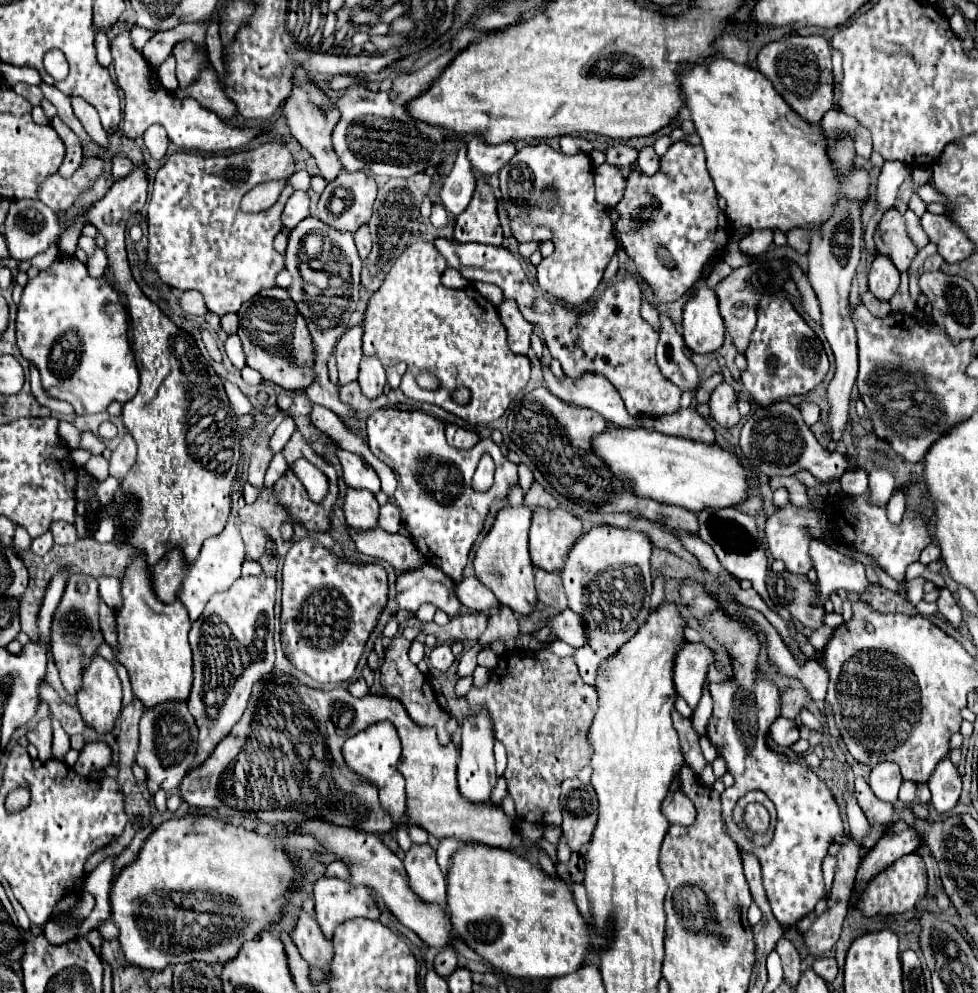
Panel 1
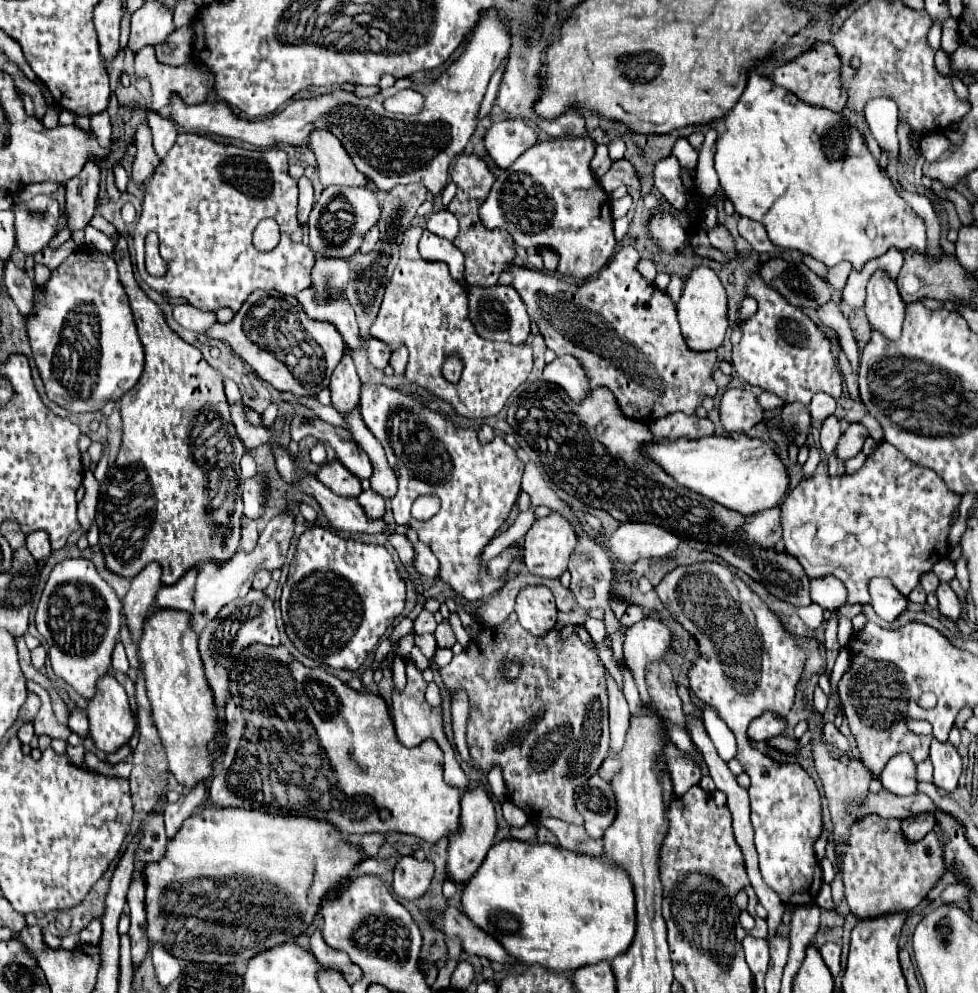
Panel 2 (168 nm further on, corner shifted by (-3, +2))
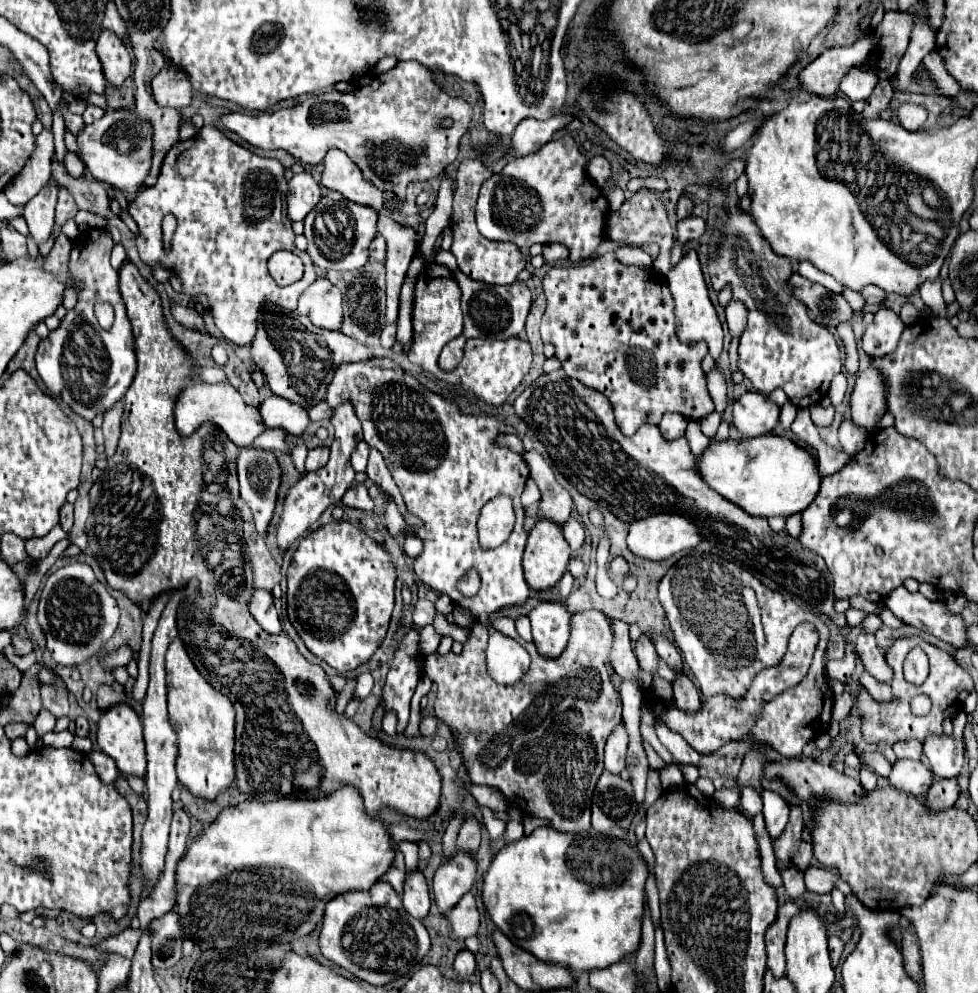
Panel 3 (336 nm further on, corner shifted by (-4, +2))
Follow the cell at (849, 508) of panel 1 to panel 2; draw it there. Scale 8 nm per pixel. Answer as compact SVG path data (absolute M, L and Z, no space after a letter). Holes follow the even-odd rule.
M879 441L875 453L855 475L813 475L801 481L781 505L781 527L785 553L795 557L809 577L835 575L847 587L847 603L869 603L867 581L871 577L887 577L905 597L919 583L919 575L931 571L935 561L947 555L947 535L951 517L961 497L951 493L939 475L927 467L911 463L899 449L887 441Z

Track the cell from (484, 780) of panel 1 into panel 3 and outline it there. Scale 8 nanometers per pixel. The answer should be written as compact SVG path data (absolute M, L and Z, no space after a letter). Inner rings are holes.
M460 851L454 859L444 861L434 875L434 901L440 915L446 915L464 893L470 891L476 879L476 859Z

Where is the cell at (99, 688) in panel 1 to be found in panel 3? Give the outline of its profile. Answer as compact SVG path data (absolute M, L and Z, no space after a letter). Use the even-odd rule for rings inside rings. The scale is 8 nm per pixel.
M116 705L108 711L100 713L98 723L98 747L116 761L118 771L134 777L146 777L146 749L144 749L144 737L142 737L142 721L140 715L130 705Z

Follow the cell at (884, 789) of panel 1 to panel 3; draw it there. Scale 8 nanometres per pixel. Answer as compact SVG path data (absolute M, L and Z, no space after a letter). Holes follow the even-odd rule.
M900 759L894 763L894 769L892 769L888 781L892 787L896 787L900 791L922 797L934 783L934 773L922 761Z

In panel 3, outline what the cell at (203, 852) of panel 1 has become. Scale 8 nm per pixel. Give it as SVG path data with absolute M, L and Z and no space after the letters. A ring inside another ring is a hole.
M340 785L338 789L334 789L332 793L320 795L318 799L278 799L278 801L248 801L248 803L240 803L236 807L228 807L224 809L218 819L206 827L206 831L188 845L186 855L182 857L182 861L178 863L178 873L176 873L176 891L178 891L178 913L180 913L180 923L182 927L186 927L186 931L192 935L192 939L200 945L200 949L212 949L212 947L232 947L238 945L238 941L242 939L254 939L254 935L262 935L266 933L268 941L278 941L278 943L290 943L292 939L310 935L314 931L314 927L318 925L318 921L324 915L324 907L330 899L334 899L336 895L344 893L344 891L368 891L394 863L396 857L396 845L390 839L388 827L382 819L372 817L366 813L364 805L362 805L362 797L358 793L356 787L352 785Z

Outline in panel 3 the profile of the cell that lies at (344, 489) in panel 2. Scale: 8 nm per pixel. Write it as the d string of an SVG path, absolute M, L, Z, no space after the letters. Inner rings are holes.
M320 443L314 449L308 449L308 457L306 457L306 471L318 471L320 467L324 467L328 461L328 445Z

